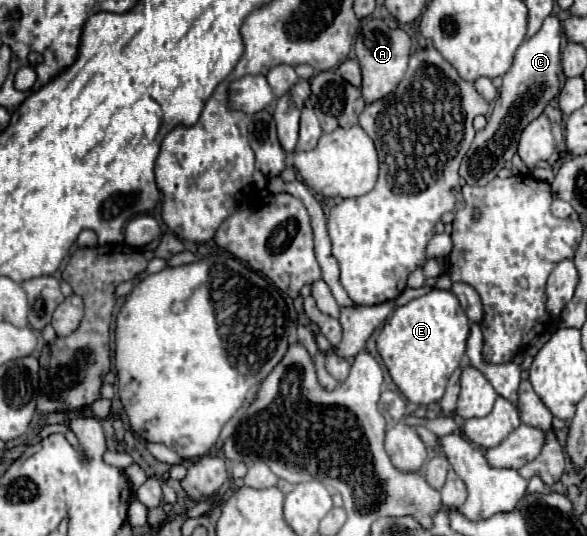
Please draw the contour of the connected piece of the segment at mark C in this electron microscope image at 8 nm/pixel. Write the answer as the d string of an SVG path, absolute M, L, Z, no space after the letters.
M547 16L541 30L527 38L515 52L513 66L503 76L501 92L495 100L495 108L491 118L487 120L487 126L477 132L467 156L461 162L461 178L463 182L471 186L485 186L491 182L499 170L513 158L517 152L519 136L523 128L539 118L543 110L549 106L549 102L559 96L561 92L561 38L563 38L563 26L557 16Z

